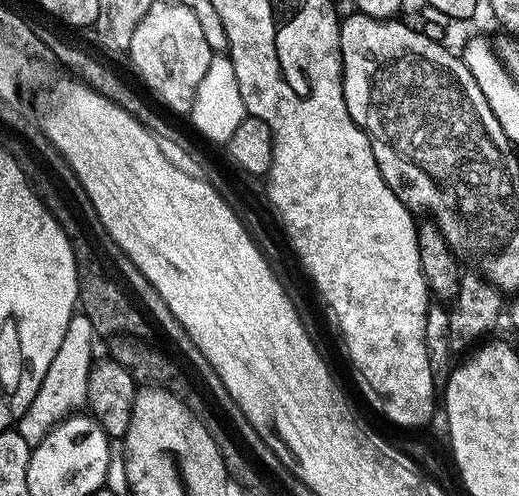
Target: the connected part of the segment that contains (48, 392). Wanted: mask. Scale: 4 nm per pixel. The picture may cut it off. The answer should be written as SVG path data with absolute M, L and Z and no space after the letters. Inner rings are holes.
M75 312L74 318L68 323L68 331L64 331L64 339L60 342L60 347L56 350L56 356L53 357L52 363L48 366L48 371L44 374L44 383L40 383L40 391L38 397L32 399L30 404L30 412L26 413L16 422L16 431L24 439L24 443L28 443L32 447L39 445L40 442L47 440L48 425L46 429L46 421L53 422L55 420L54 413L65 414L66 401L74 401L80 395L85 394L88 387L89 373L95 364L94 345L96 346L96 334L92 323L86 318L85 313Z

